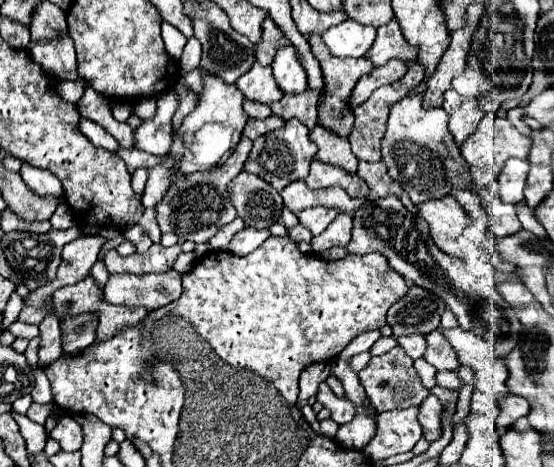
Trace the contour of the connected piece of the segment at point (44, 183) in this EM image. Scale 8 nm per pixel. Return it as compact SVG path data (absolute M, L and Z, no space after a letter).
M23 163L19 173L21 173L25 185L33 187L35 195L39 195L39 197L55 197L55 199L59 199L63 195L61 181L51 171L41 171L41 169L33 167L33 165Z

